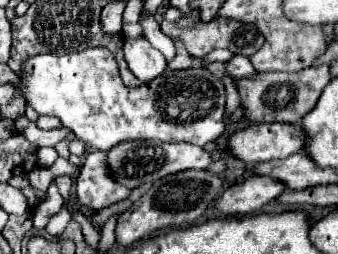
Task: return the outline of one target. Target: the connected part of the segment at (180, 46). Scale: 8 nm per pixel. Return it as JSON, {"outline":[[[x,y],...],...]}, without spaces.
{"outline":[[[174,39],[174,47],[176,48],[176,55],[168,63],[170,69],[182,70],[191,67],[193,59],[188,54],[188,51],[186,51],[186,47],[184,47],[184,43],[182,43],[180,39]]]}

